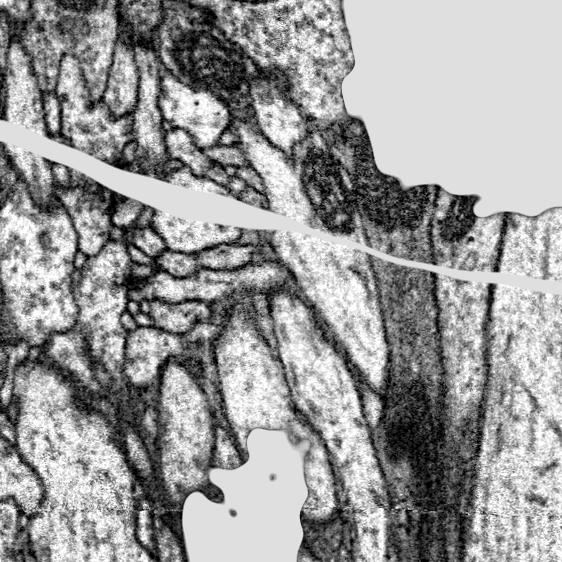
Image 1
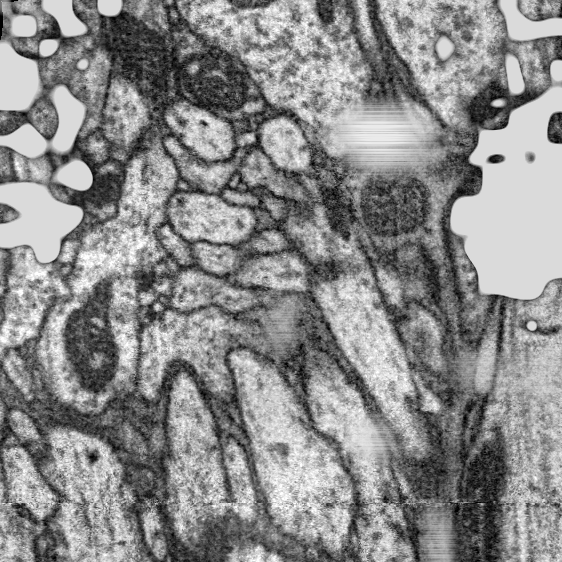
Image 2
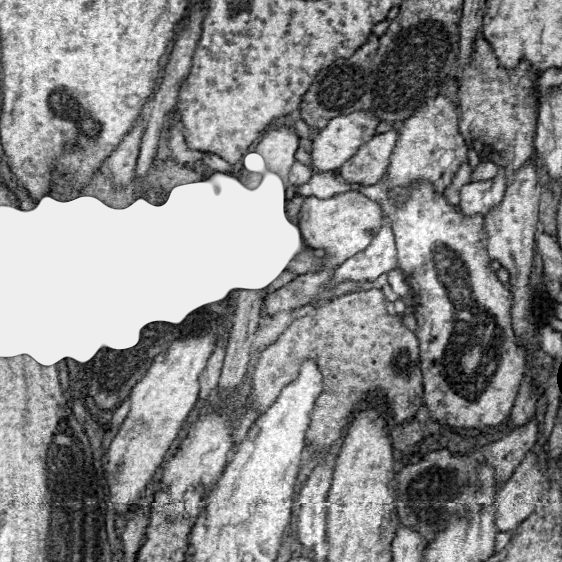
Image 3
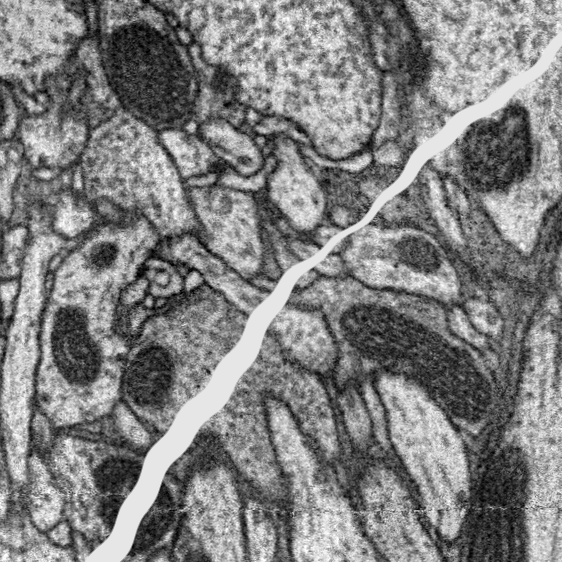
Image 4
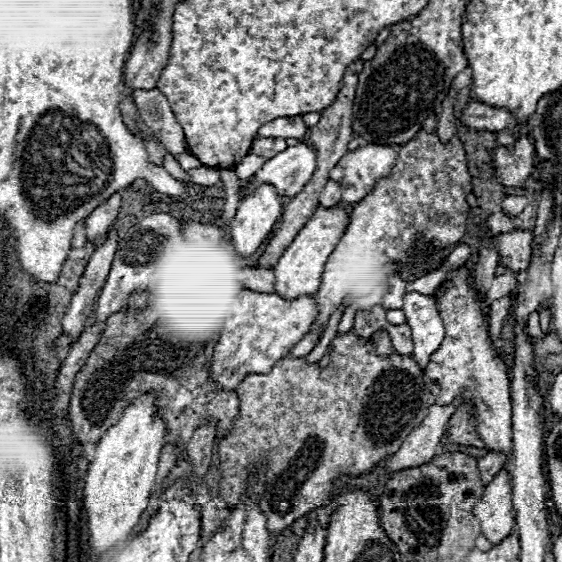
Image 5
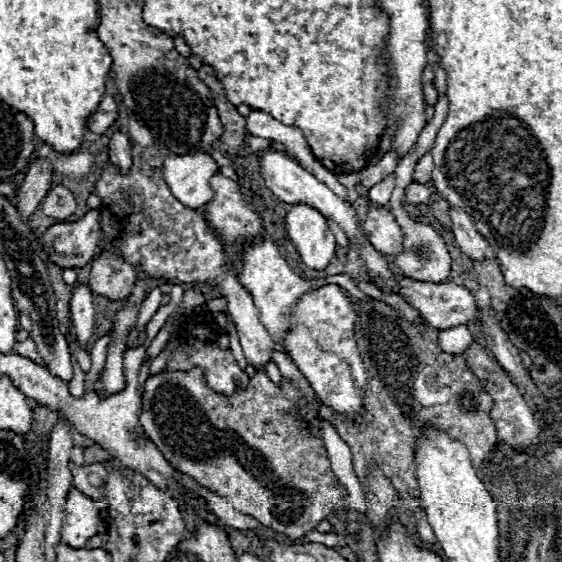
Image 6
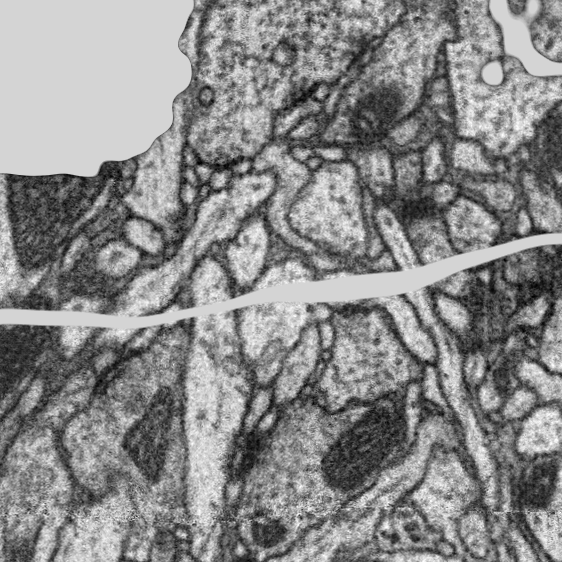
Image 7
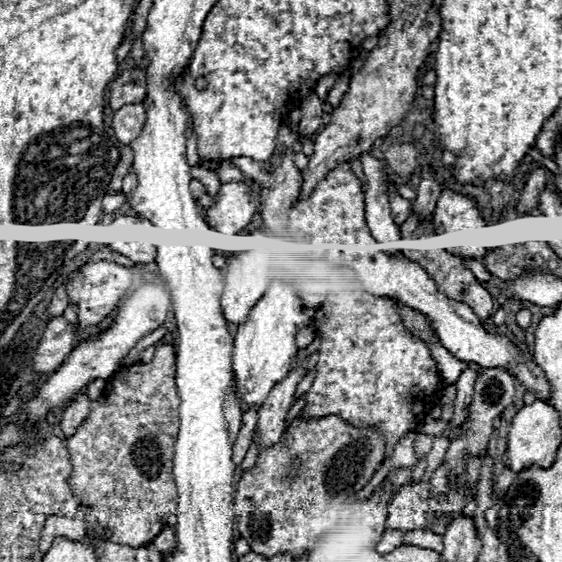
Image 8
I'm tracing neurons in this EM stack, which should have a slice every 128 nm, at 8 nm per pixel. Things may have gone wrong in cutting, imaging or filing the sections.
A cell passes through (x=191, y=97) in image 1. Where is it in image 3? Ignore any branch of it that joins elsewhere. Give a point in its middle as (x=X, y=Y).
(x=329, y=150)

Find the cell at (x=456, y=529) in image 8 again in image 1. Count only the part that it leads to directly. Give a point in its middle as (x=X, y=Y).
(x=13, y=480)

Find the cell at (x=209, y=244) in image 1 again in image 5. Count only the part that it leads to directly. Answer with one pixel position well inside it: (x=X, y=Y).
(x=298, y=273)

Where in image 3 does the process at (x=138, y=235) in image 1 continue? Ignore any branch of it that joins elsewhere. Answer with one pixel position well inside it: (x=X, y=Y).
(x=367, y=265)

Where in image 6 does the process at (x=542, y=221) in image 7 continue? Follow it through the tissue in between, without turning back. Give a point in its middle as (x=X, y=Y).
(x=38, y=182)

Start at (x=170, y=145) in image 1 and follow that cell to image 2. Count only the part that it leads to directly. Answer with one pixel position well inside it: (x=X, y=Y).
(x=208, y=178)

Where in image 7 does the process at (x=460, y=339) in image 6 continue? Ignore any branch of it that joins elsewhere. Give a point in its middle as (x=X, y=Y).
(x=101, y=363)

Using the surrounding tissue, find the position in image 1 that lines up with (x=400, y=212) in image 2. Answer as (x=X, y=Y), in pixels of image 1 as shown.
(x=401, y=210)

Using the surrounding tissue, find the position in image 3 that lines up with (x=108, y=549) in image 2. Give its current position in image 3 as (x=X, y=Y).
(x=453, y=549)

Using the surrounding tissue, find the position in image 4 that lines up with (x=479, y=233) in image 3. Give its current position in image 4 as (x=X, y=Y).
(x=75, y=227)

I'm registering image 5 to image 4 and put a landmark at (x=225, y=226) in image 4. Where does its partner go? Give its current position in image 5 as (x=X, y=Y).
(x=326, y=234)

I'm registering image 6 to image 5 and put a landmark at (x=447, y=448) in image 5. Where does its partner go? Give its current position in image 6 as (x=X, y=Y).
(x=114, y=448)

